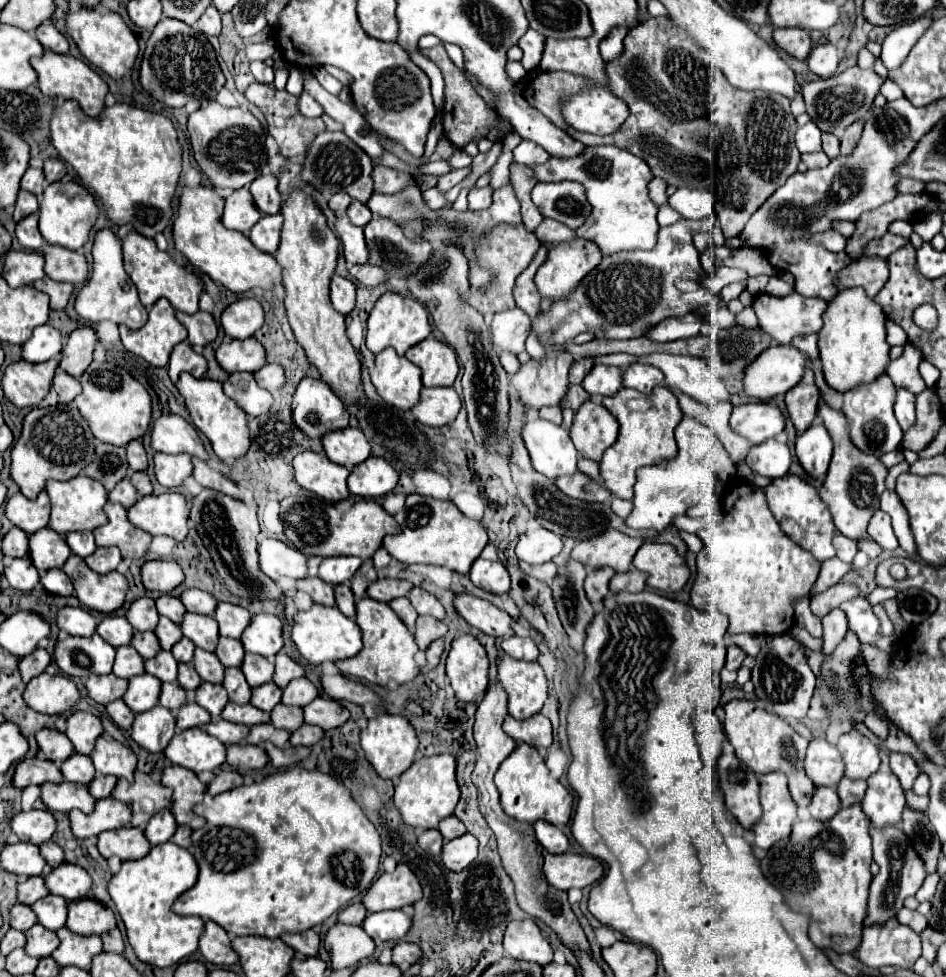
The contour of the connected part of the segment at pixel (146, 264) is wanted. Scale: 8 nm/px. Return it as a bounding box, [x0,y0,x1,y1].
[122,230,202,314]

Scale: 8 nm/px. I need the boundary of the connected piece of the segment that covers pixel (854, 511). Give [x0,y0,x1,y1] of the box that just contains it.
[818,400,886,540]

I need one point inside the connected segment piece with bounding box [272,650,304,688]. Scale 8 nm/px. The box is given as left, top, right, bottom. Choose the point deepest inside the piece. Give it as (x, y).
(286, 669)

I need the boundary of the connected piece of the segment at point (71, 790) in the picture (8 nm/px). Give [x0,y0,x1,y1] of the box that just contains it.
[42,782,94,814]

